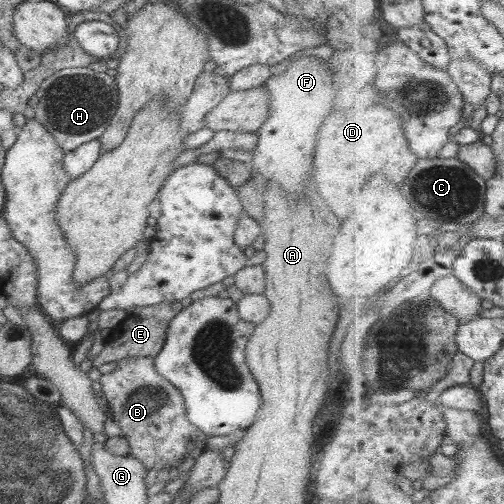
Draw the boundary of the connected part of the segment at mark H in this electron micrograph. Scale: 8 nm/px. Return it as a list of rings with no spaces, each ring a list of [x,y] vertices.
[[[62,67],[44,78],[34,92],[37,104],[34,119],[53,136],[55,142],[69,152],[84,142],[97,139],[107,128],[118,105],[114,77],[87,67]]]

